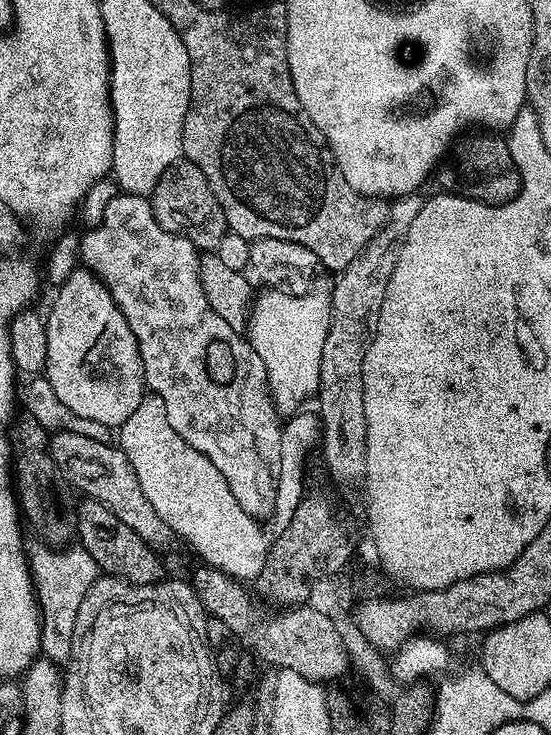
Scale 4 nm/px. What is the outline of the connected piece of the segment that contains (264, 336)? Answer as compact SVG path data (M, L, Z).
M264 290L252 301L246 339L262 358L268 375L272 402L281 414L292 414L307 396L315 397L320 390L319 366L327 331L331 324L331 299L320 292L313 296L287 296L284 290Z

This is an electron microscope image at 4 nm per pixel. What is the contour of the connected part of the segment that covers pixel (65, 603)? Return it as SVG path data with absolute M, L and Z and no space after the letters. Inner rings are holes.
M43 542L35 543L29 543L26 551L32 584L36 588L36 603L40 605L40 651L58 666L64 666L71 658L78 608L82 606L82 598L86 598L86 590L94 586L98 569L94 558L79 547L68 546L61 550Z

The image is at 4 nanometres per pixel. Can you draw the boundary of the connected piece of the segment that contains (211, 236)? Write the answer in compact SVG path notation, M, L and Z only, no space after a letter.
M181 158L164 171L162 178L158 178L158 186L154 186L150 203L154 218L162 230L186 238L198 250L214 250L230 231L226 214L206 174L202 174L202 170L198 170L198 166L189 160Z

